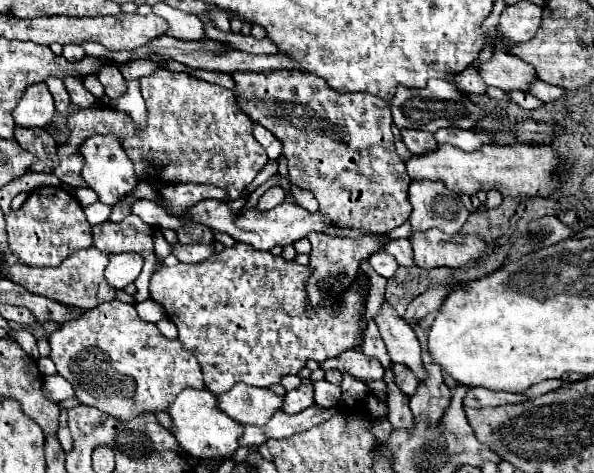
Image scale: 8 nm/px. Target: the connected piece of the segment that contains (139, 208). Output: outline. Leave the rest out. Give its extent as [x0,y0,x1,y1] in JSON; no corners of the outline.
[132,199,190,229]

